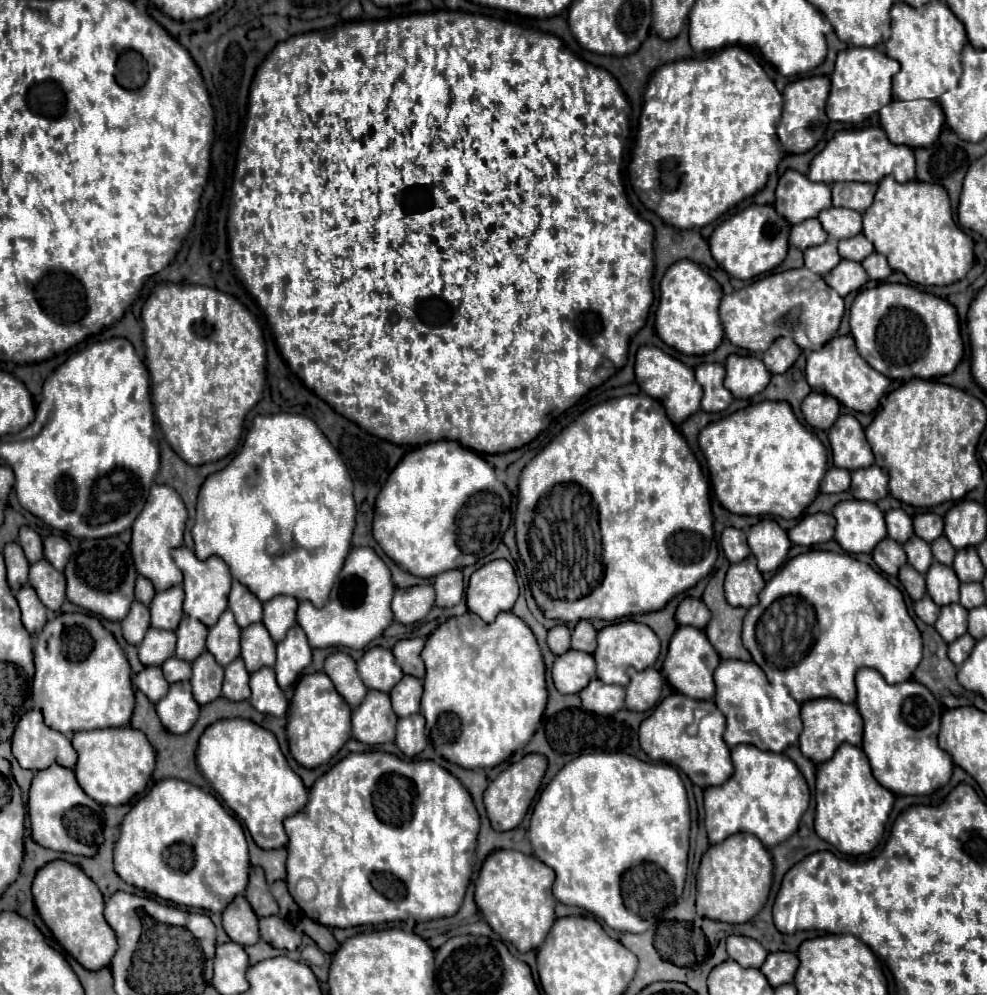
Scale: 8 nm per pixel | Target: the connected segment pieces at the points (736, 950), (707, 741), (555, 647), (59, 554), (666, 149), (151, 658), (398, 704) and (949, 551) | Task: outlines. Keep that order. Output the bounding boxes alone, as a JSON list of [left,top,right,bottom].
[[727,935,767,967],[639,693,733,789],[547,625,571,655],[43,535,71,571],[631,47,783,229],[139,629,175,665],[391,675,423,717],[931,535,955,565]]

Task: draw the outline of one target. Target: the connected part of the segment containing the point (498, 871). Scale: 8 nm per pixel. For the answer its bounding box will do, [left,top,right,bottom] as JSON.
[475,849,557,953]

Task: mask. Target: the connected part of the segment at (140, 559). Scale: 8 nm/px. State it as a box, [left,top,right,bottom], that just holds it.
[131,485,187,589]

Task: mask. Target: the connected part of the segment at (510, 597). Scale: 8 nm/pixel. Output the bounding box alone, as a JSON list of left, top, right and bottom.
[467,559,519,623]

